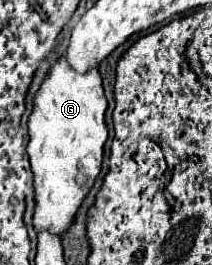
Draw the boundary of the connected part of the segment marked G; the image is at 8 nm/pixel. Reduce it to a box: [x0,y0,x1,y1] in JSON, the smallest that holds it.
[27,55,107,233]

